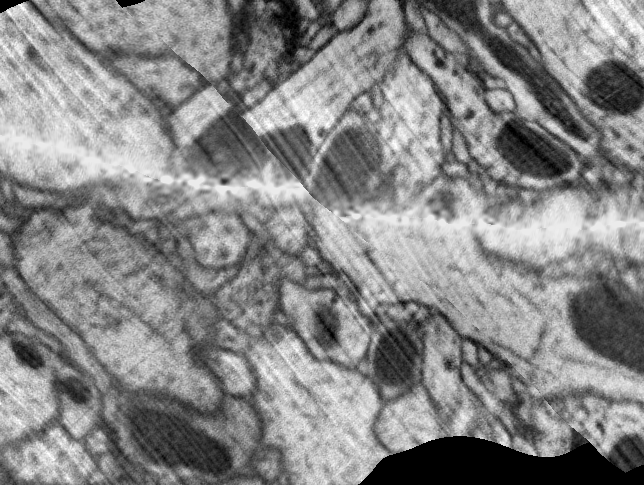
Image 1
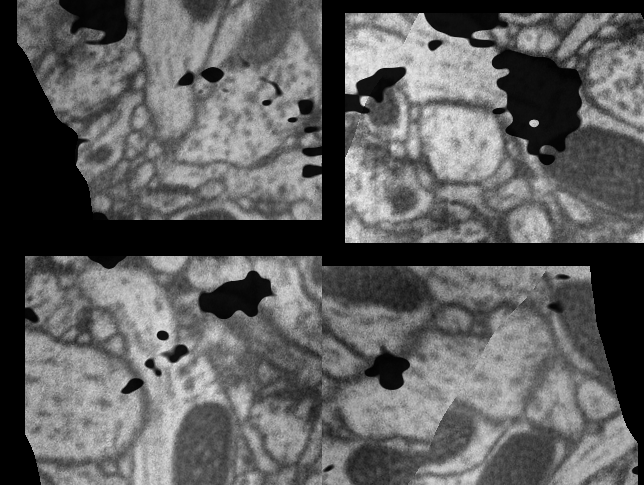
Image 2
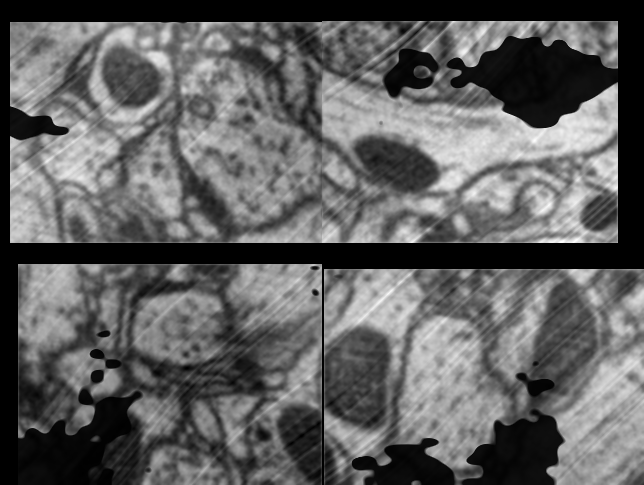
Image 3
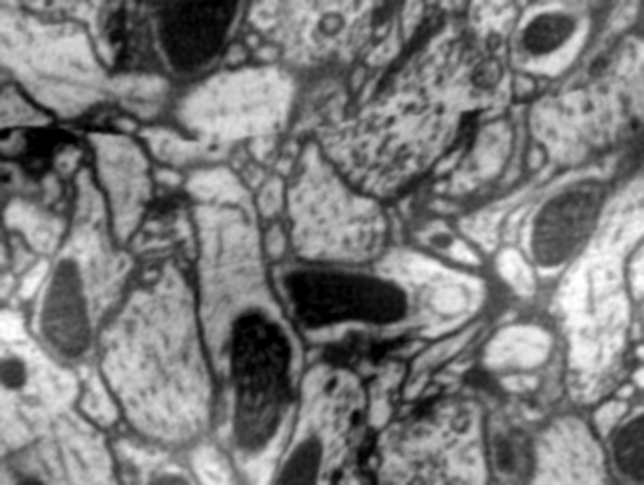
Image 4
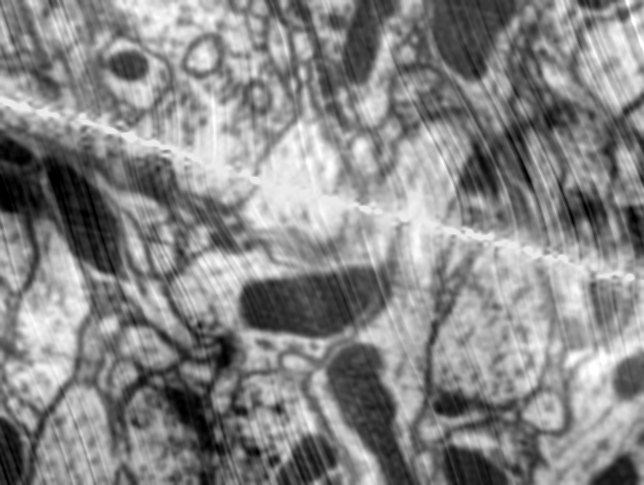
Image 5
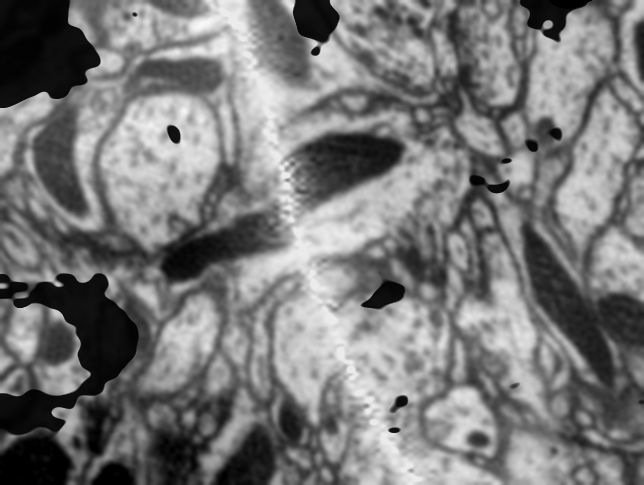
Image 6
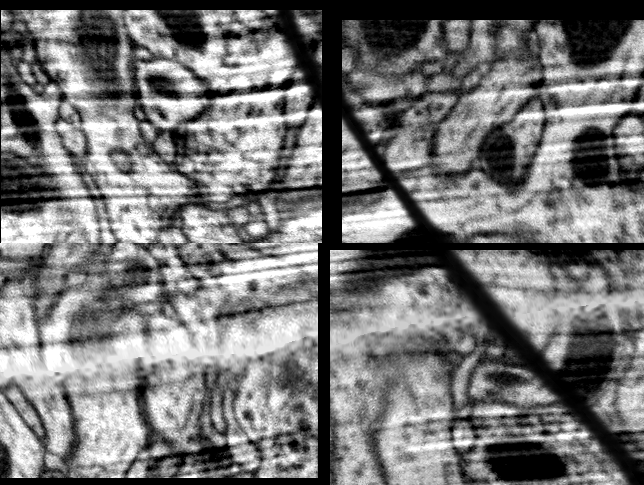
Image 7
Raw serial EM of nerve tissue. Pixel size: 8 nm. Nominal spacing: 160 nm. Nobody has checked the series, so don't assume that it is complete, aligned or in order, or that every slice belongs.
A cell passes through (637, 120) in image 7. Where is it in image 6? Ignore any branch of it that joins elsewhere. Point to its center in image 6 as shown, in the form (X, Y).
(21, 335)

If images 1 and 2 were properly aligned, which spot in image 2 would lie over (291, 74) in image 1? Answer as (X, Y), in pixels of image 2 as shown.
(139, 69)

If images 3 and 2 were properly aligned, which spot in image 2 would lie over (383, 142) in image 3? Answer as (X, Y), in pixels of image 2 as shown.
(182, 462)

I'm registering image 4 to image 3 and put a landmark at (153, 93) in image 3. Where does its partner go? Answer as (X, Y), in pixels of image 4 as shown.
(536, 47)

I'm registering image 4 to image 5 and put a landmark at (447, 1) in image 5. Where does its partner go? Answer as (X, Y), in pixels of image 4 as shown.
(205, 6)

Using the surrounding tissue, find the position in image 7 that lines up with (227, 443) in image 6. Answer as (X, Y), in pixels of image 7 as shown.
(404, 77)

